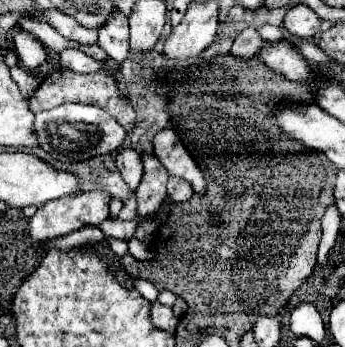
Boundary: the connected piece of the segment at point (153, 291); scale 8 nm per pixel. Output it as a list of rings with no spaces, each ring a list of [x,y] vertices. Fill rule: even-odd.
[[[133,278],[133,288],[137,288],[149,302],[155,302],[155,300],[157,300],[159,290],[157,290],[151,282],[147,282],[147,280],[143,280],[143,278]]]

